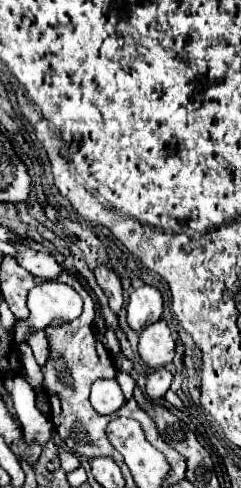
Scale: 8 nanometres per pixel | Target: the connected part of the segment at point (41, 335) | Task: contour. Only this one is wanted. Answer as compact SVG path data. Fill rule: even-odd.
M29 332L25 344L31 346L37 364L45 364L45 360L47 360L47 348L49 348L47 338L45 338L45 332Z

